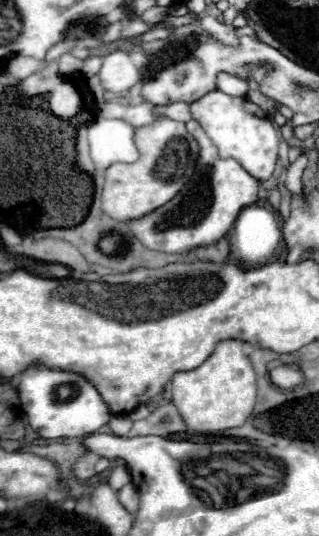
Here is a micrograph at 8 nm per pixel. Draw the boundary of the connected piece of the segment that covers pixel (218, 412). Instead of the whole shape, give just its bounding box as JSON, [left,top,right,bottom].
[172,340,256,432]

